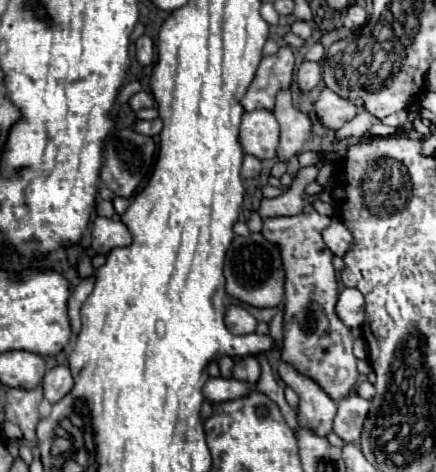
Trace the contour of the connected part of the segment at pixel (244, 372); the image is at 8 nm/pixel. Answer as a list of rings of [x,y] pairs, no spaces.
[[[243,356],[243,358],[235,360],[231,376],[235,380],[243,380],[243,382],[257,382],[259,374],[261,374],[261,366],[255,360],[255,356]]]

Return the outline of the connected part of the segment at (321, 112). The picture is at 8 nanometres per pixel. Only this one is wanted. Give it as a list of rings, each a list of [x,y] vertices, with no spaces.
[[[325,88],[319,96],[319,100],[315,102],[315,110],[325,126],[339,130],[345,122],[355,118],[355,114],[359,112],[359,106],[349,102],[347,98],[333,94],[329,88]]]

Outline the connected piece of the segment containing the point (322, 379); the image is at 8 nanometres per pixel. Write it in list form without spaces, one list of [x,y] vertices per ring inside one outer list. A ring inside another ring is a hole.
[[[311,204],[293,218],[263,220],[261,234],[281,248],[285,268],[285,332],[283,332],[283,360],[301,374],[313,378],[333,400],[349,396],[359,372],[353,356],[351,330],[337,318],[337,278],[331,264],[333,252],[325,246],[321,232],[331,218],[321,216]]]

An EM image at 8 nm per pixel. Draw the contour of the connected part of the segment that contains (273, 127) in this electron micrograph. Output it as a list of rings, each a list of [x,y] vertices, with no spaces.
[[[267,110],[245,112],[239,142],[243,146],[243,152],[259,160],[275,158],[275,150],[279,144],[279,126],[275,116]]]

